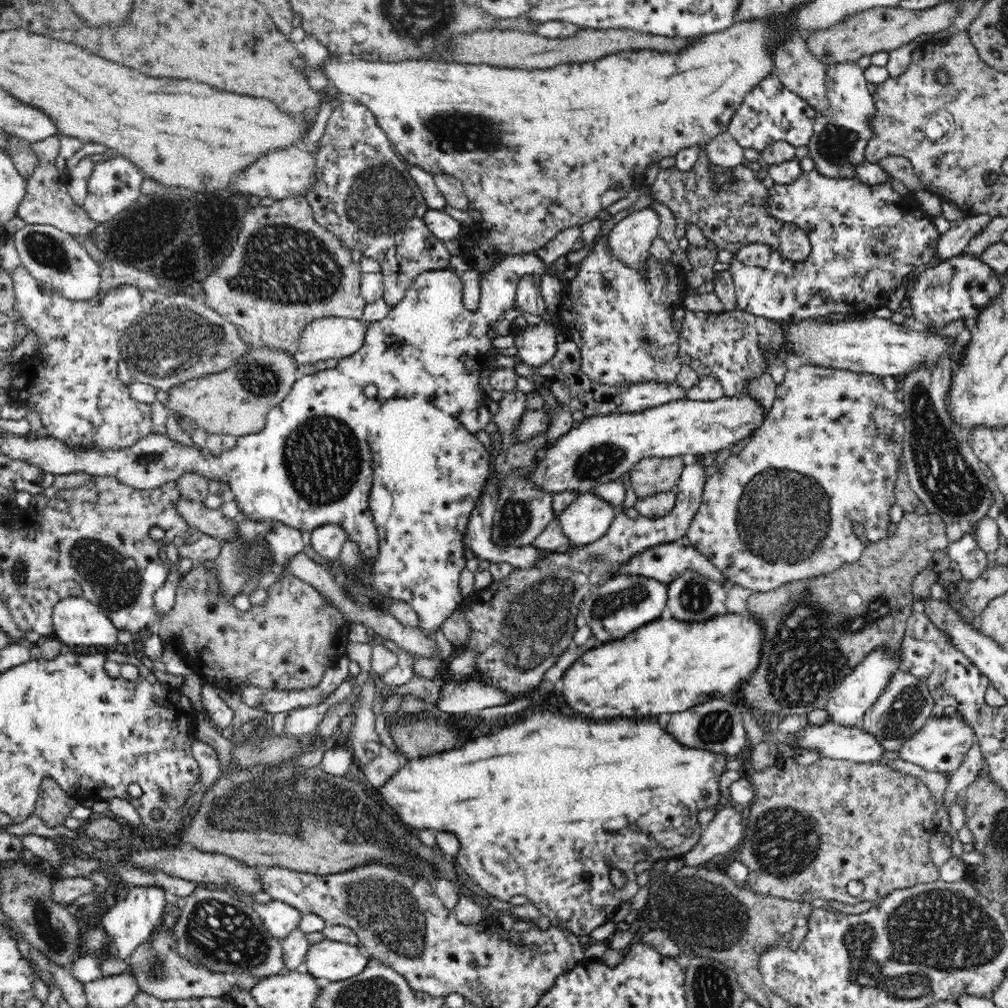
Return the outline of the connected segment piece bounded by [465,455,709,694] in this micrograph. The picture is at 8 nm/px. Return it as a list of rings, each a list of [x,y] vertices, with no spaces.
[[[706,456],[687,459],[674,489],[674,508],[660,519],[649,522],[635,508],[629,511],[619,509],[602,538],[576,547],[563,557],[550,553],[534,568],[515,568],[504,580],[493,581],[482,592],[467,596],[465,601],[470,608],[465,615],[471,635],[465,646],[477,648],[479,652],[474,678],[510,694],[526,694],[541,684],[544,673],[556,658],[572,647],[579,606],[600,578],[612,574],[612,568],[616,570],[646,548],[664,542],[679,542],[681,536],[687,534],[702,502],[708,464]]]

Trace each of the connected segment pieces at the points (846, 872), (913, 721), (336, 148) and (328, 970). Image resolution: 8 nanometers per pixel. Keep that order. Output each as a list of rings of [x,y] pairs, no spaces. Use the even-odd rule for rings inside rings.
[[[782,750],[780,757],[761,771],[751,772],[749,776],[752,790],[754,791],[751,802],[750,816],[748,816],[745,836],[743,838],[742,850],[736,854],[737,861],[744,863],[751,871],[751,877],[746,880],[747,888],[758,894],[785,898],[793,901],[810,901],[814,898],[832,898],[842,900],[848,904],[858,904],[861,901],[876,900],[886,896],[889,892],[898,888],[908,888],[916,884],[925,884],[940,880],[940,867],[936,867],[930,858],[930,838],[938,832],[938,827],[933,822],[937,812],[937,802],[932,792],[926,785],[909,774],[902,774],[898,770],[878,763],[855,763],[849,760],[834,760],[830,758],[817,758],[816,762],[808,766],[798,765],[792,754]],[[851,880],[857,880],[864,884],[864,891],[857,898],[853,898],[845,892],[844,888]]]
[[[900,670],[893,674],[885,693],[866,711],[860,722],[864,733],[874,735],[882,749],[898,751],[914,733],[918,732],[932,716],[935,700],[924,682],[918,680],[908,671]]]
[[[345,99],[332,111],[320,141],[320,150],[315,154],[315,165],[315,183],[305,197],[316,222],[338,236],[346,248],[360,250],[363,256],[380,263],[385,284],[383,299],[388,305],[397,305],[419,274],[449,268],[451,255],[444,241],[438,241],[424,223],[423,216],[429,208],[418,185],[410,178],[410,165],[397,154],[370,109]]]
[[[324,939],[312,944],[303,960],[312,977],[326,978],[333,983],[352,978],[366,968],[366,958],[358,949],[344,942]]]

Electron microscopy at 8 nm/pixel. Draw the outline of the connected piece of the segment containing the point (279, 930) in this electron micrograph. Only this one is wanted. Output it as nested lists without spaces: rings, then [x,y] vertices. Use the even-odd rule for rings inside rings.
[[[240,894],[239,899],[254,905],[255,911],[262,917],[264,926],[271,931],[272,937],[282,940],[294,928],[299,928],[303,913],[285,902],[270,900],[264,904],[256,904],[245,894]]]

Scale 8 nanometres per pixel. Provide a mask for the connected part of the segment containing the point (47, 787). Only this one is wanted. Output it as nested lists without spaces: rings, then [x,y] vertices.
[[[46,777],[42,781],[39,791],[35,811],[44,821],[44,825],[51,829],[62,825],[78,804],[50,777]]]

